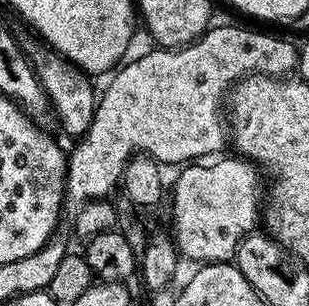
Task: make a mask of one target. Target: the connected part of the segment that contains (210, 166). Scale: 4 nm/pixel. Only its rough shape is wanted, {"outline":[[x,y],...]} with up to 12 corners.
{"outline":[[245,158],[191,162],[170,200],[174,247],[233,261],[264,192]]}

